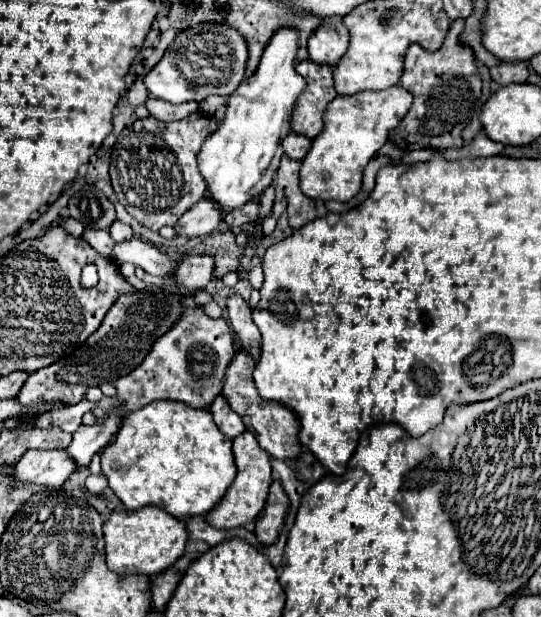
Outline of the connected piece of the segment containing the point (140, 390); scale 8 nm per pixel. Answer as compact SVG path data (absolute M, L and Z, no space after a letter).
M186 308L186 314L182 314L182 322L178 322L178 326L174 326L174 330L166 334L166 338L158 338L158 342L154 342L154 350L146 356L146 362L142 362L142 366L138 366L136 370L114 382L118 394L114 398L104 396L102 400L98 400L102 402L100 408L112 408L116 402L122 402L120 410L128 414L144 408L154 400L180 400L180 402L188 402L188 406L192 408L208 408L210 402L214 402L214 398L222 390L224 372L232 356L234 356L234 338L228 322L224 318L212 320L200 308Z

